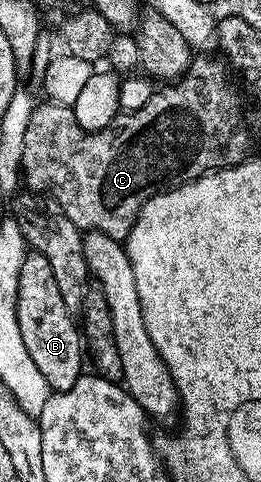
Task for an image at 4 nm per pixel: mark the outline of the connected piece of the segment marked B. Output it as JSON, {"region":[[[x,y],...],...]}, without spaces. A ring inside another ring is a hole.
{"region":[[[28,251],[22,263],[18,277],[18,299],[16,300],[18,331],[22,331],[22,343],[26,343],[26,352],[34,359],[34,367],[42,379],[46,379],[52,393],[70,391],[74,383],[82,376],[83,365],[86,365],[86,353],[82,348],[82,333],[68,312],[66,303],[62,303],[62,294],[58,291],[58,282],[46,255]]]}

